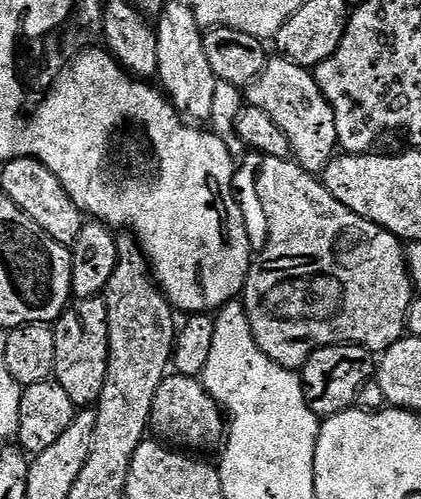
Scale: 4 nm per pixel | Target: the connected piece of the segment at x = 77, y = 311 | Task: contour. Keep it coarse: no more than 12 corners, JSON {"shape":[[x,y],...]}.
{"shape":[[105,297],[71,301],[52,326],[53,381],[93,407],[108,376]]}

